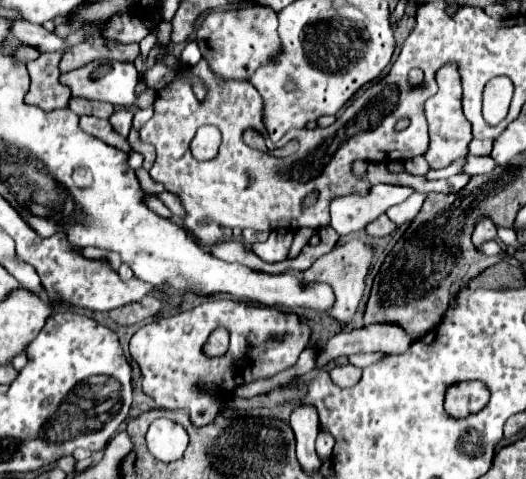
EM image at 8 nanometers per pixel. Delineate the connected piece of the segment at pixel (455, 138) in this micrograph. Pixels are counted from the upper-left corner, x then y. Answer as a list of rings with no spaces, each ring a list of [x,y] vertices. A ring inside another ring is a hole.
[[[447,63],[437,71],[437,85],[439,91],[425,103],[425,115],[429,123],[429,147],[425,151],[425,161],[429,169],[443,169],[453,161],[467,155],[467,147],[473,139],[471,123],[463,117],[461,109],[461,81],[459,81],[459,67],[455,63]]]

